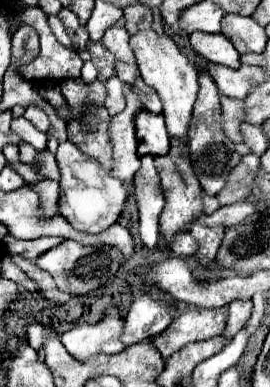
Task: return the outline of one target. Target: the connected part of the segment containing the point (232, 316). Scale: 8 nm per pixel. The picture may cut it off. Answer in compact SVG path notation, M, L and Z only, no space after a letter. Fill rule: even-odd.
M233 301L229 305L229 319L227 319L227 327L223 331L223 337L233 339L247 325L247 321L251 317L251 309L253 309L251 301Z

